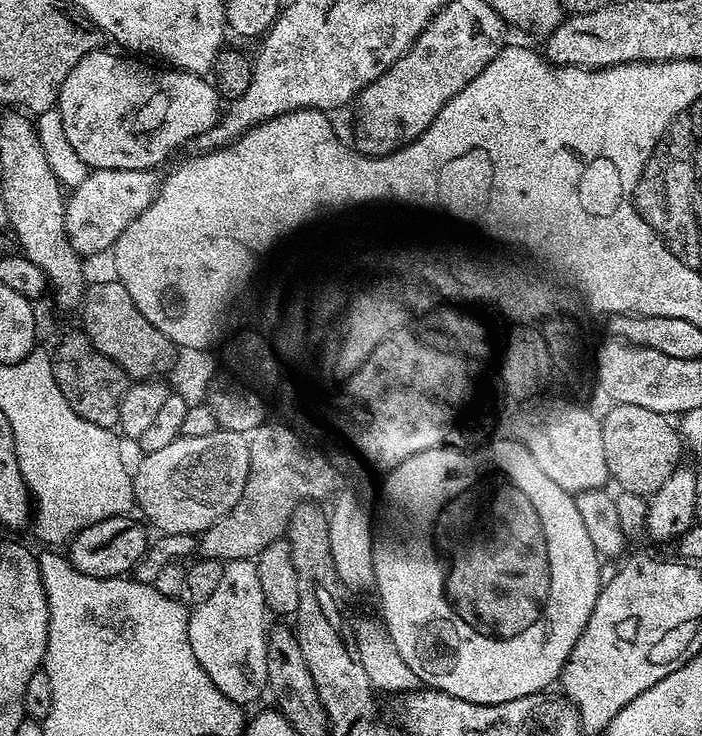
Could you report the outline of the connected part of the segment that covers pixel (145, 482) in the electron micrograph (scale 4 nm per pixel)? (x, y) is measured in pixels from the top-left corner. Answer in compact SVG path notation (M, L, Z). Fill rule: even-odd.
M217 430L214 434L201 436L177 436L170 446L154 450L139 457L140 465L132 472L132 498L135 507L145 516L149 525L157 528L163 535L184 534L195 537L204 532L218 518L222 518L242 498L242 486L248 481L248 442L241 433Z

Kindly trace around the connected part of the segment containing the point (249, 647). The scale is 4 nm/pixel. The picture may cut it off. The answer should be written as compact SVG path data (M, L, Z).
M229 560L214 594L206 602L195 605L188 617L190 650L222 694L241 706L249 706L268 686L266 674L266 609L262 598L262 582L258 582L255 560Z

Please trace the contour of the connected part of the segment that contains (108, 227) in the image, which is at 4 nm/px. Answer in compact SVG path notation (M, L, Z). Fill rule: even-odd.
M93 168L85 175L84 181L67 193L64 202L64 230L68 235L68 246L75 250L81 258L96 256L99 252L107 253L116 239L120 237L122 230L129 222L137 217L156 197L156 191L160 188L161 177L152 170L139 172L138 170L106 170L105 168Z

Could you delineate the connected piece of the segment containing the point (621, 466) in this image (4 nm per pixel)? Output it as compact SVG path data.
M612 404L608 413L602 416L602 443L606 445L606 466L609 477L621 484L623 491L629 497L651 498L674 474L674 470L681 467L680 444L682 448L682 437L677 425L669 417L660 412L646 410L643 406L626 406L625 404Z

